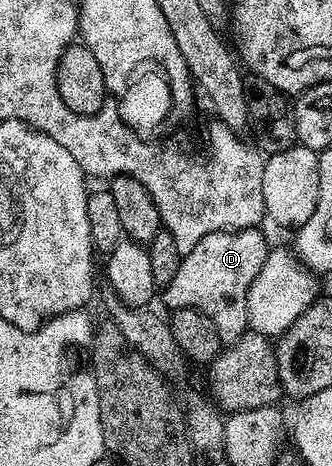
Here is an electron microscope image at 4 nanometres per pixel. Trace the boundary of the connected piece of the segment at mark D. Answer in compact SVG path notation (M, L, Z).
M238 228L234 232L217 232L216 234L204 234L192 250L185 253L179 262L179 269L173 275L172 282L163 287L160 292L160 300L167 304L167 309L191 308L216 326L216 334L222 339L223 345L234 344L248 331L246 322L246 295L260 270L264 266L264 258L268 251L266 236L258 228Z

